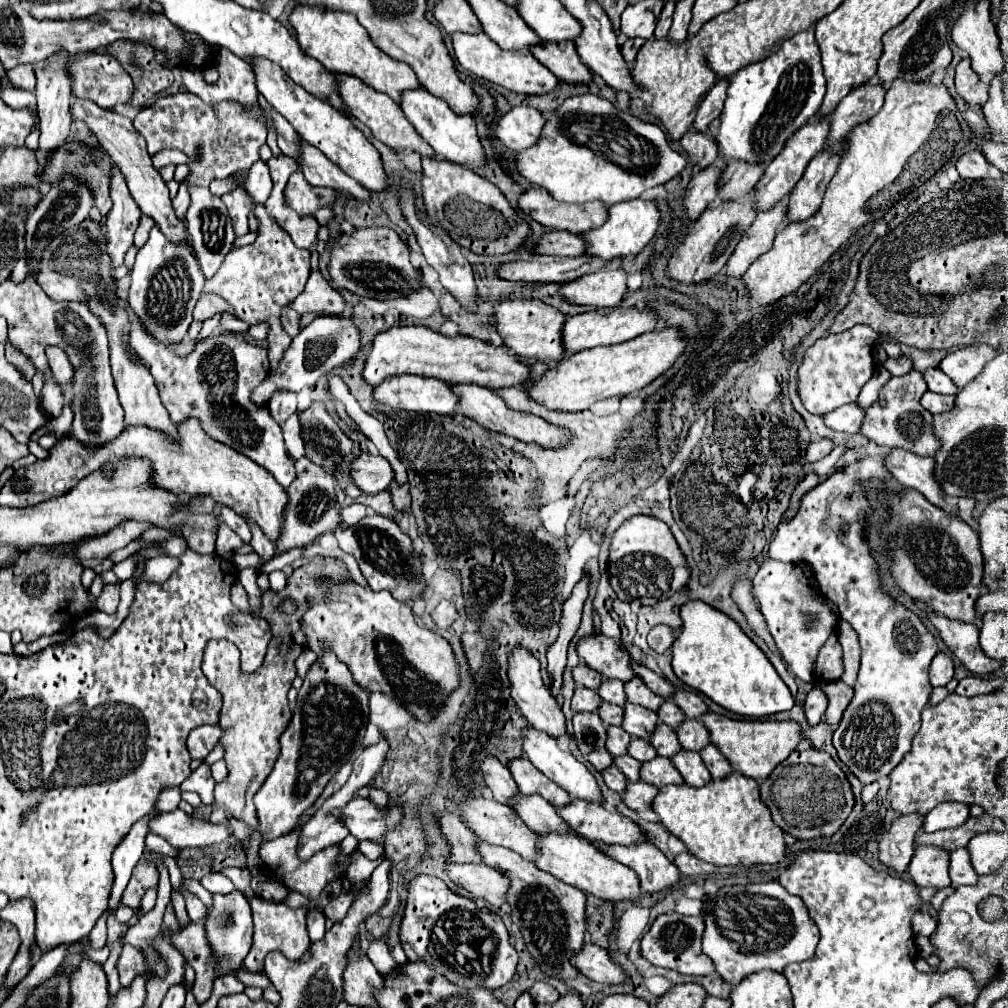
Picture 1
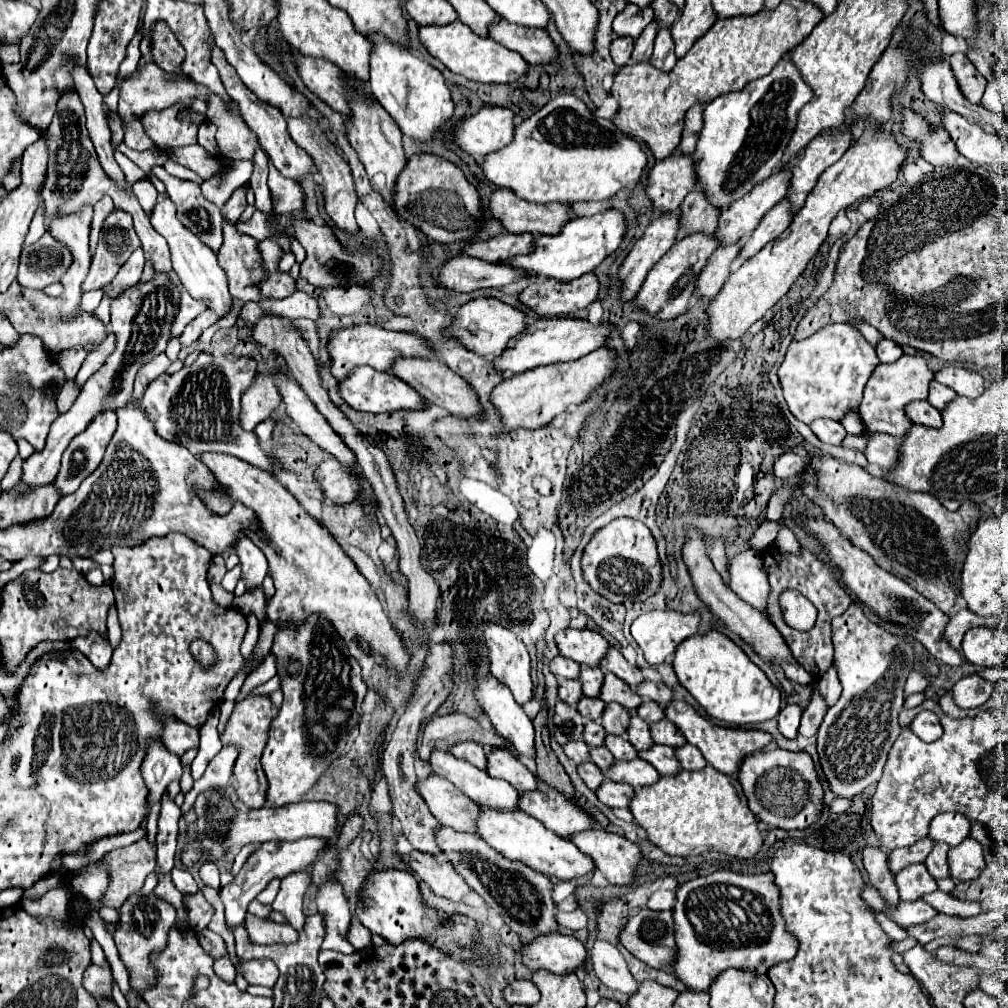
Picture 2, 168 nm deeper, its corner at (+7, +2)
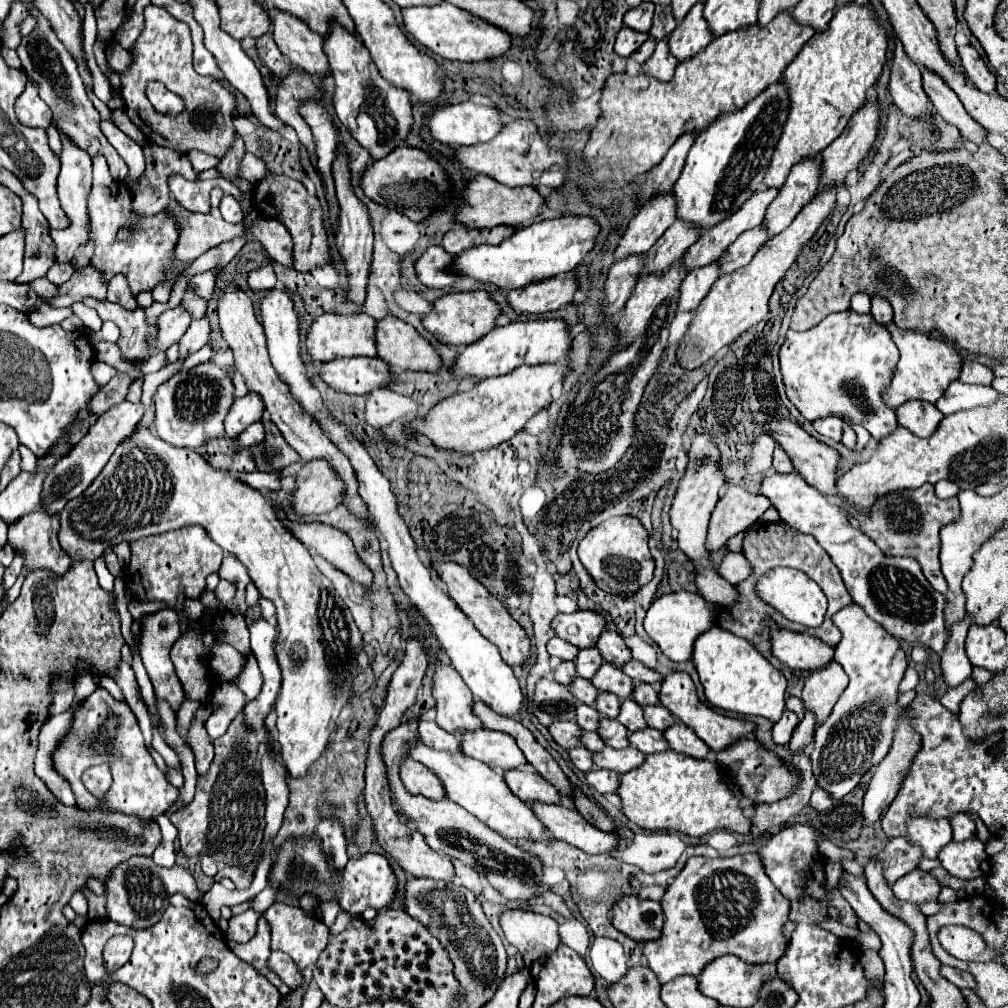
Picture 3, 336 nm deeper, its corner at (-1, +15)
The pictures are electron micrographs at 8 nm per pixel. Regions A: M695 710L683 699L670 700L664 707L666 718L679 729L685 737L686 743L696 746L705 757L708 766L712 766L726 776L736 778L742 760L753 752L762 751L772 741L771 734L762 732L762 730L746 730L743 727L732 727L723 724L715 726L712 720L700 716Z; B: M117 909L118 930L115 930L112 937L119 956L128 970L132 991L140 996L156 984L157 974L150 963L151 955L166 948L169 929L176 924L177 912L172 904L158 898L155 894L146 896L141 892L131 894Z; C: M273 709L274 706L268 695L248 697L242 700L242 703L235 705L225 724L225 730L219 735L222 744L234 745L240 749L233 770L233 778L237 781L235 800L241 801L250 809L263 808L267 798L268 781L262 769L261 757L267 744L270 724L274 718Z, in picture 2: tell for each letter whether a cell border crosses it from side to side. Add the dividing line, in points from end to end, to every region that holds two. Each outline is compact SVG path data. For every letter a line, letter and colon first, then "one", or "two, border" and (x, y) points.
A: one
B: one
C: one

